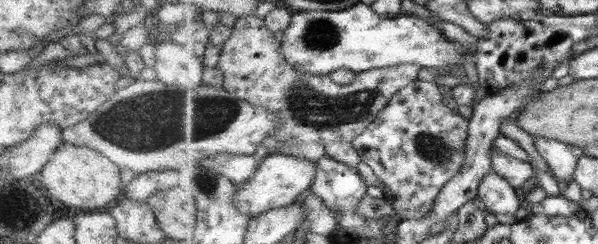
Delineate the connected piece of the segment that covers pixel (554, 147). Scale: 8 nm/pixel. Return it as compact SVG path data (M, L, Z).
M535 138L535 145L545 158L547 158L551 171L557 178L568 184L575 181L575 171L579 167L581 158L573 152L571 145L549 138Z

